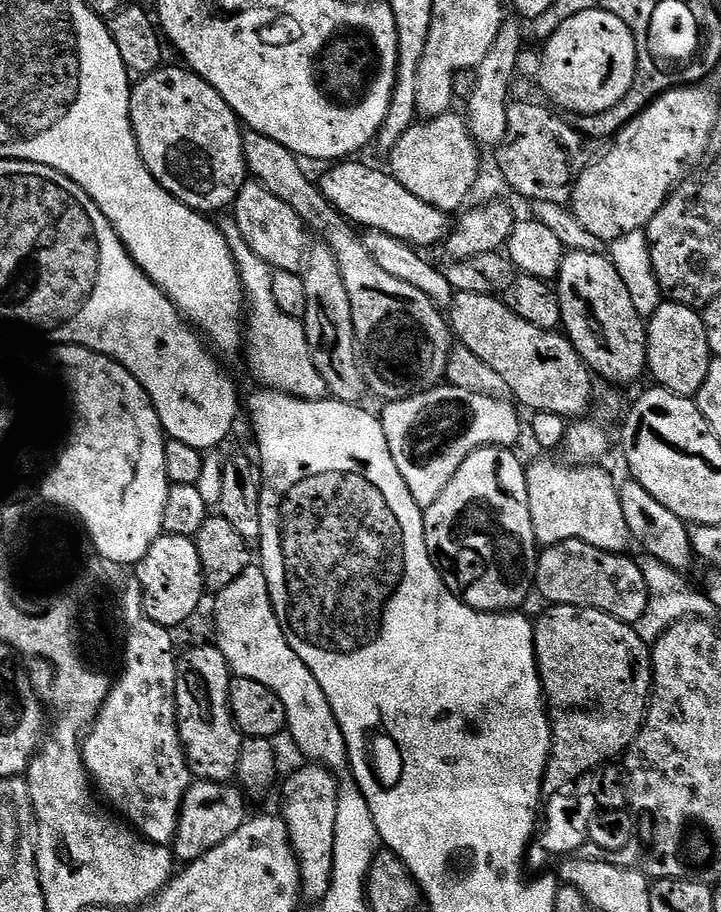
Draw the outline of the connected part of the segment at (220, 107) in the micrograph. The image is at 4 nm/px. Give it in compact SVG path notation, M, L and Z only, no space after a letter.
M161 66L156 72L135 81L132 89L132 101L130 102L130 118L132 119L132 129L136 135L138 142L138 150L140 156L144 160L144 165L150 170L150 174L158 183L168 191L171 196L178 198L180 203L188 208L194 208L198 212L205 214L213 214L219 208L235 205L236 196L242 190L242 186L246 183L246 169L244 166L244 135L242 133L241 121L237 120L236 113L233 112L230 105L222 98L222 94L218 94L218 90L214 90L214 86L207 84L203 78L196 75L195 72L187 67L168 68L169 66Z

